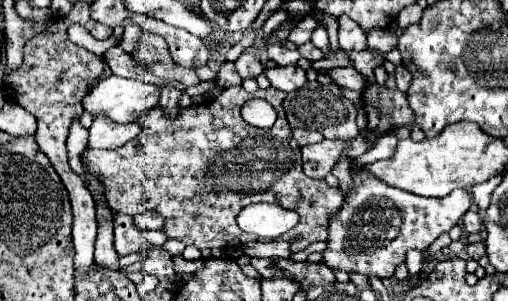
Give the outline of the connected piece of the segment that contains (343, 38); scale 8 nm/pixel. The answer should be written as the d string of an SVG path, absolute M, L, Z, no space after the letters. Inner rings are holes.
M350 17L338 19L338 41L340 41L340 49L344 51L366 49L366 33L354 21L350 21Z

